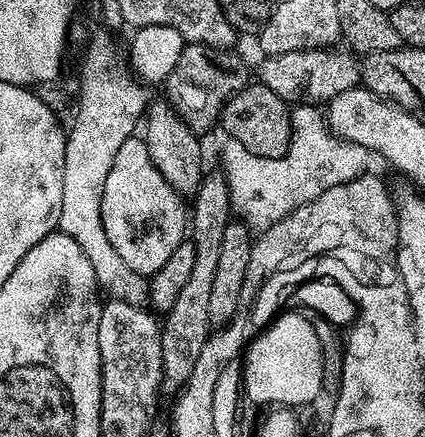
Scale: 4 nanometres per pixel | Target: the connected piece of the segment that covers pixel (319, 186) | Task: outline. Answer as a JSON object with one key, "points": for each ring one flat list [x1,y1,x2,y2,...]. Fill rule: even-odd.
{"points":[[298,105,290,116,290,144,285,153,278,159,269,159,253,155,246,151,240,141,232,138,225,140,222,147,222,167,226,184,230,190,230,205,233,214,251,229,265,229,276,221,283,219,289,211,295,211,300,205,316,201,320,193,328,193,328,189,336,189,336,185,344,185,353,179,367,174,371,170,372,153,364,149,364,145,348,143,338,136,330,134,323,112,314,105]]}

